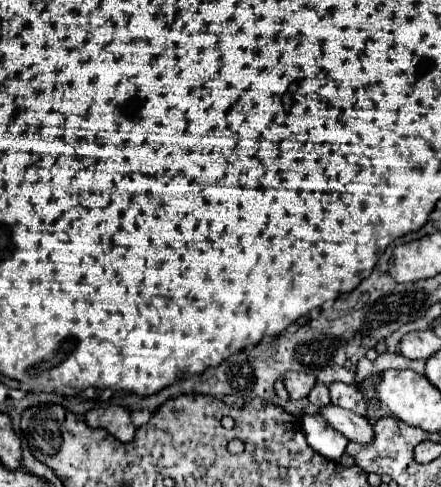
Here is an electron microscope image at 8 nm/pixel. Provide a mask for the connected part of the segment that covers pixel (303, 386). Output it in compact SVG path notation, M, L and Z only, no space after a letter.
M287 371L285 373L285 389L289 391L291 399L303 399L309 395L309 391L315 385L315 377L307 375L307 373L295 373L295 371Z

